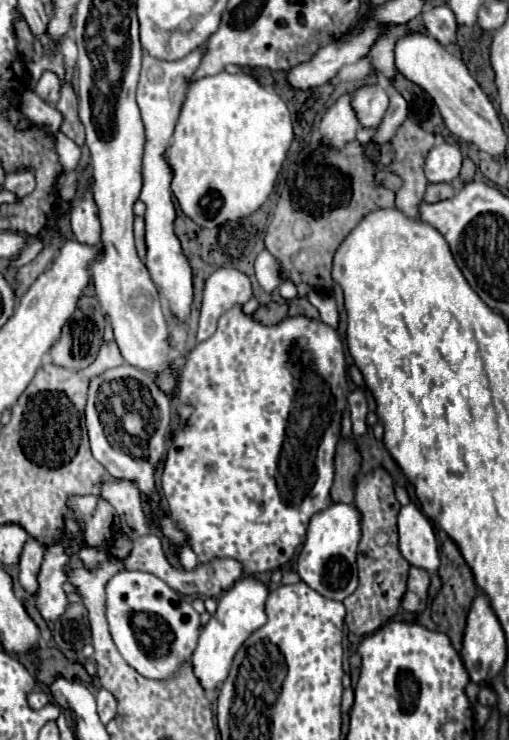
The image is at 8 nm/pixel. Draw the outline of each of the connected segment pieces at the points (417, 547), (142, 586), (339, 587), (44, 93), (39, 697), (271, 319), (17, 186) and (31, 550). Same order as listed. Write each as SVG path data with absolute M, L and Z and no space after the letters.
M402 506L398 514L398 548L410 566L436 572L440 564L438 542L430 520L414 506Z
M120 570L106 584L106 618L114 644L122 658L144 678L170 680L178 668L190 662L200 634L200 614L186 596L148 572Z
M350 504L328 506L324 512L312 516L308 524L306 542L298 554L298 566L296 566L298 576L318 594L332 600L344 600L358 586L358 576L356 576L358 542L360 542L360 512L356 510L356 506Z
M44 72L40 82L36 84L36 94L48 104L56 104L60 98L60 78L54 72Z
M32 692L28 696L28 704L34 708L34 710L40 710L44 708L46 704L50 704L50 696L46 692Z
M270 302L266 306L260 306L252 318L262 322L262 324L278 324L280 320L284 320L288 316L288 306L286 304L276 304L276 302Z
M20 170L20 172L6 174L4 188L10 190L10 192L16 192L16 196L24 196L24 194L32 192L34 184L36 184L36 182L34 182L32 172L28 172L28 170Z
M28 536L26 544L22 548L22 554L20 554L20 574L18 574L20 584L24 586L24 590L28 594L34 594L36 588L38 588L38 584L36 584L36 572L40 568L42 556L44 556L42 544L36 538Z

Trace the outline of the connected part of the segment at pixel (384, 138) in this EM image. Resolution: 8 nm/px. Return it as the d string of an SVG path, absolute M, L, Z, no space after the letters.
M388 86L386 92L388 92L388 96L390 96L390 106L388 106L388 110L386 110L386 114L384 114L384 118L382 118L376 134L374 134L374 138L372 138L372 142L378 144L378 146L386 144L386 142L396 134L398 126L400 126L400 124L406 120L406 116L408 116L408 104L406 104L406 100L402 98L402 94L400 94L396 88L392 88L392 86Z

